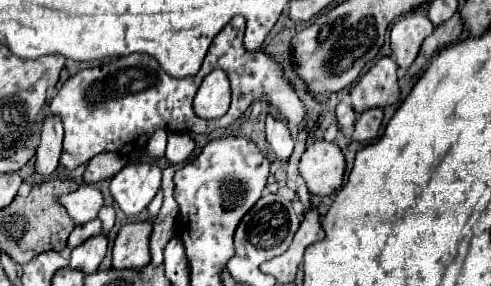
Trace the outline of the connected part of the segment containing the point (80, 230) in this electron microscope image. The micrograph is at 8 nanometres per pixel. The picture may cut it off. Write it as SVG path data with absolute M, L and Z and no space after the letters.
M93 219L93 221L85 223L85 225L77 225L77 227L73 229L73 233L69 235L67 247L69 247L69 249L75 249L77 245L81 245L85 239L93 237L93 235L99 233L99 231L101 231L101 221L99 221L99 219Z

